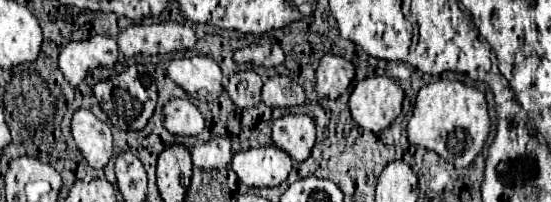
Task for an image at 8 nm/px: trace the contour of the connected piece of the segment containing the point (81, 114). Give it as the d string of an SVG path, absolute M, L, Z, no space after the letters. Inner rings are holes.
M79 109L73 115L71 131L89 167L103 169L113 155L113 135L109 125L99 121L91 111Z

